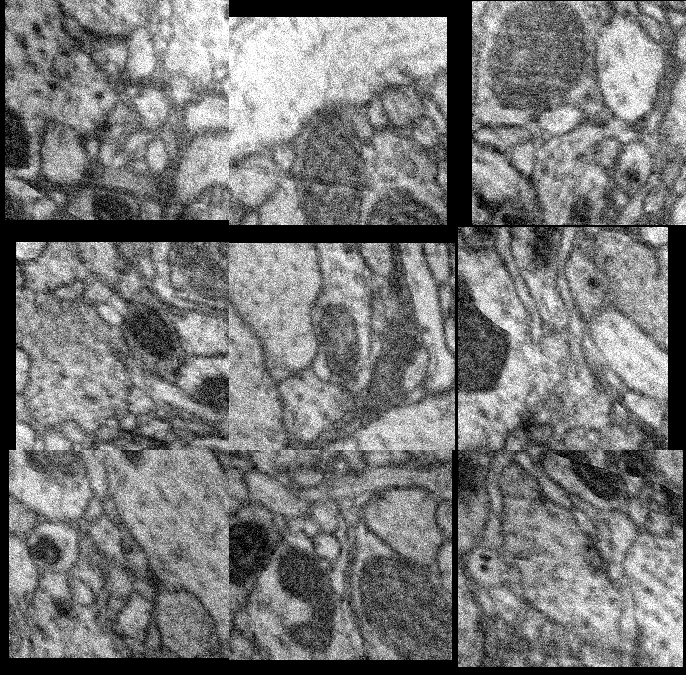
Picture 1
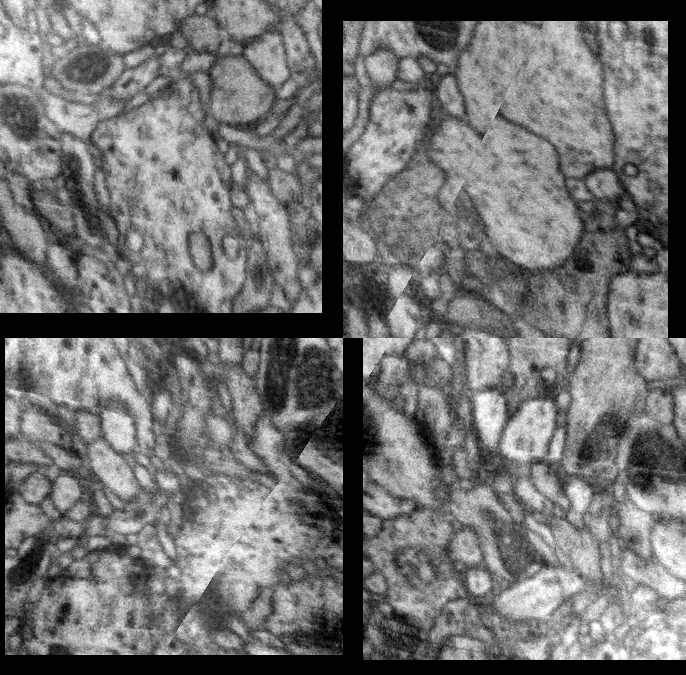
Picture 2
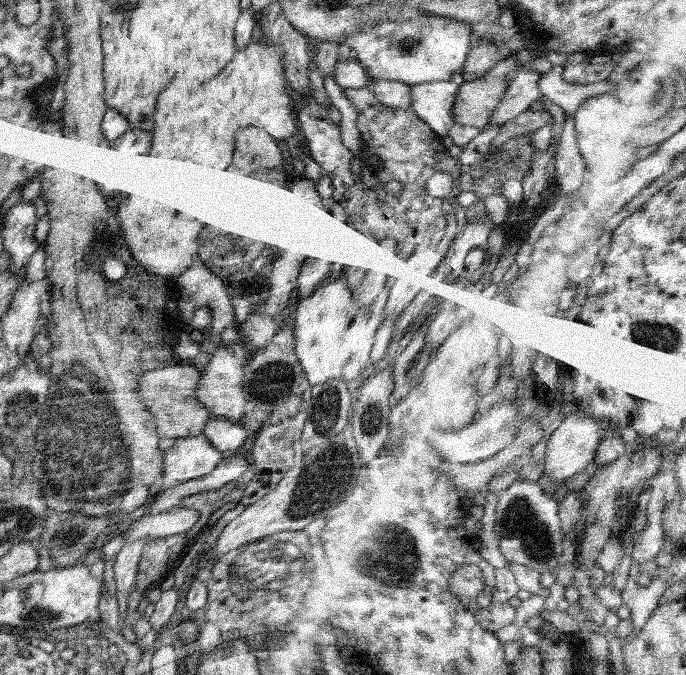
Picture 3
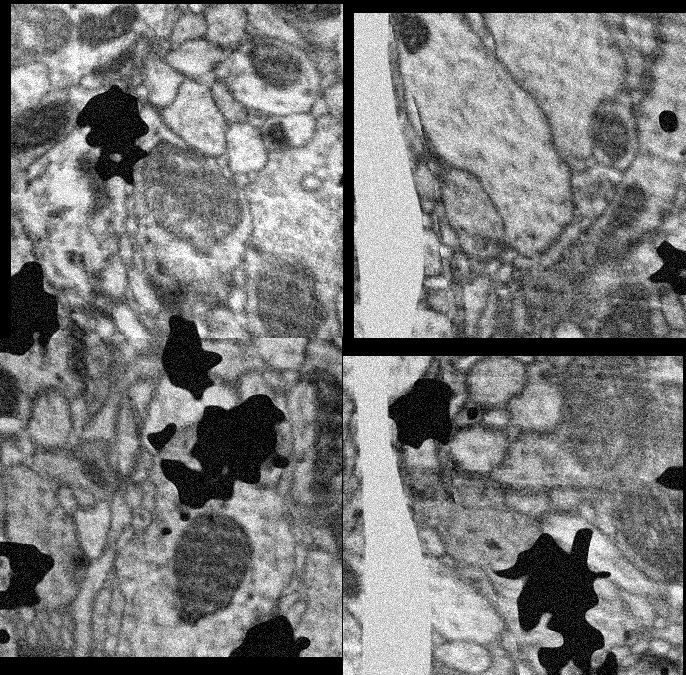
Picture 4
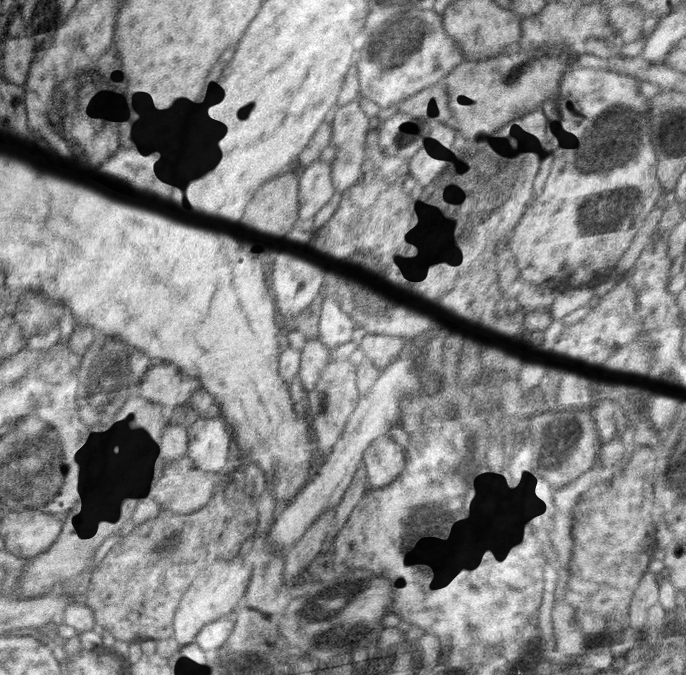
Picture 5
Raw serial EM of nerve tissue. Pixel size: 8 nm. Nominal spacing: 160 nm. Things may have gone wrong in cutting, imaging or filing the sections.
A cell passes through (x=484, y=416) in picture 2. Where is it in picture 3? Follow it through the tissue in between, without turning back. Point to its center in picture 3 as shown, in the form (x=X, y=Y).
(x=227, y=436)

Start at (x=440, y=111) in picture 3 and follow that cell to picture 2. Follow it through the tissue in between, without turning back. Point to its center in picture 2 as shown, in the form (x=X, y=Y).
(x=268, y=55)

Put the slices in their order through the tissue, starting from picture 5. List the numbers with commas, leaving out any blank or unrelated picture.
5, 1, 4, 3, 2

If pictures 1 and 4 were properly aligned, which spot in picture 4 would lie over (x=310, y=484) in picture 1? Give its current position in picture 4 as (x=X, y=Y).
(x=103, y=77)

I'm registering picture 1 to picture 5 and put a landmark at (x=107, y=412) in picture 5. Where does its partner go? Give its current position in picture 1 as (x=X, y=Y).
(x=325, y=205)

